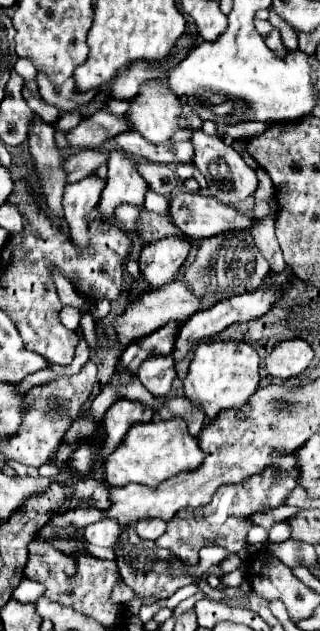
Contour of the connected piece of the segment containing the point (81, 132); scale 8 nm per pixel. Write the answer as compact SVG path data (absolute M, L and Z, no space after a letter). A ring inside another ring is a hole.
M103 108L93 116L81 120L79 126L67 134L67 138L71 138L71 146L75 148L97 148L105 140L113 138L115 134L123 134L127 130L131 130L129 118L117 116L111 110Z

